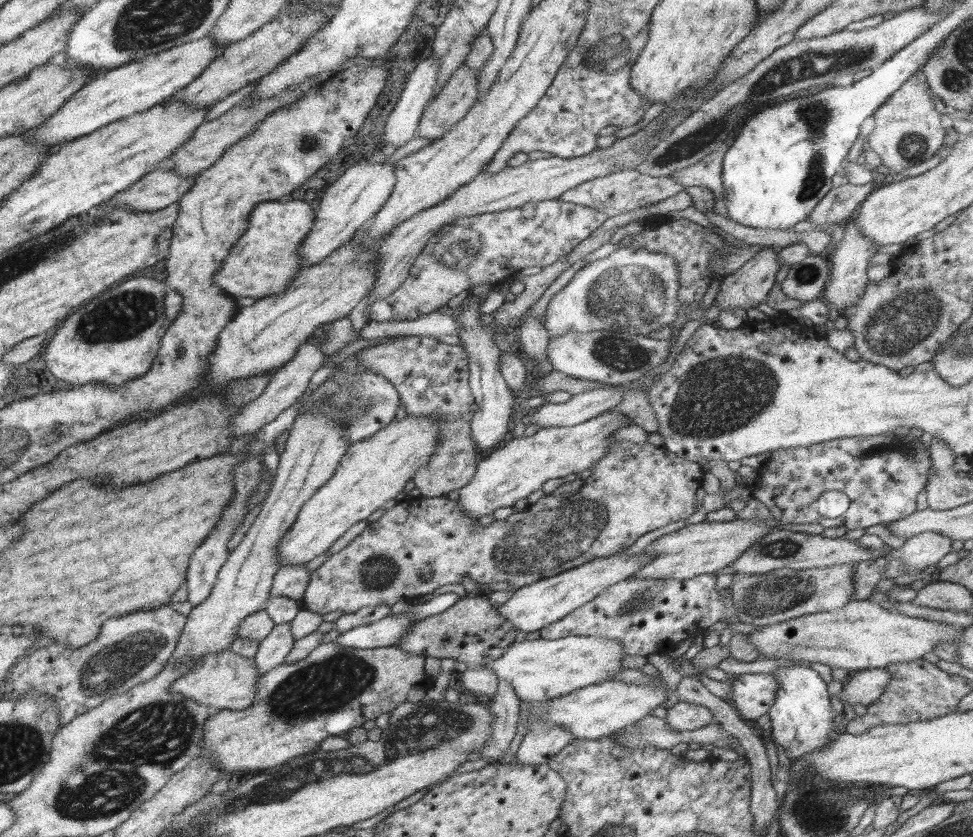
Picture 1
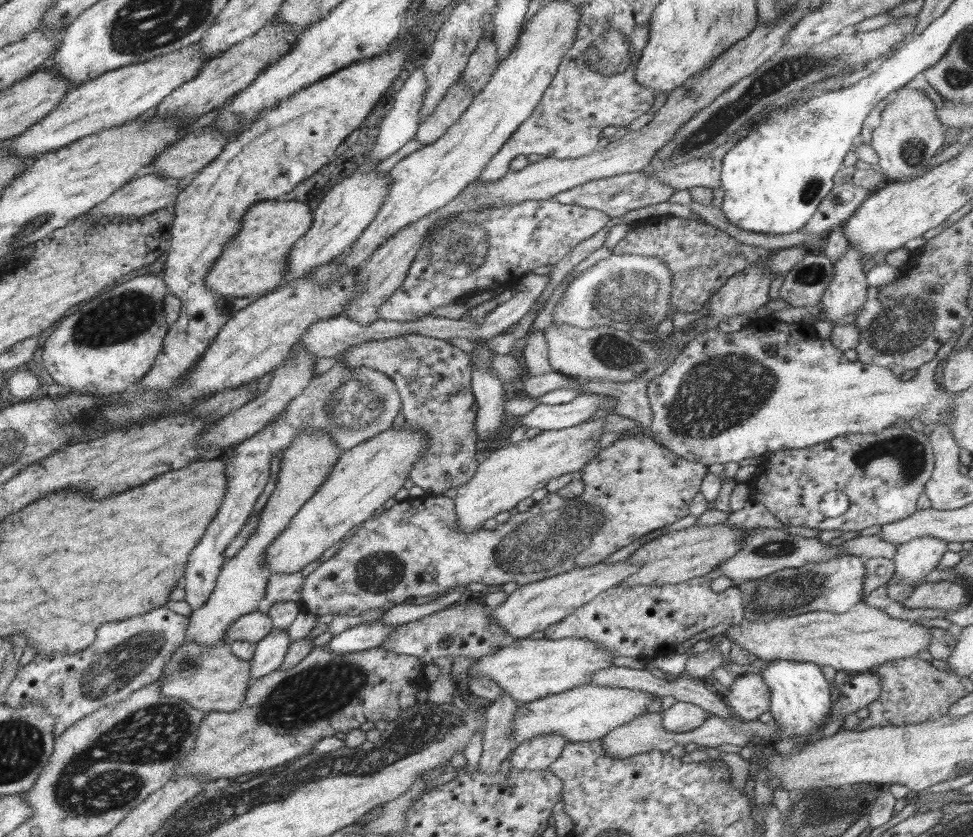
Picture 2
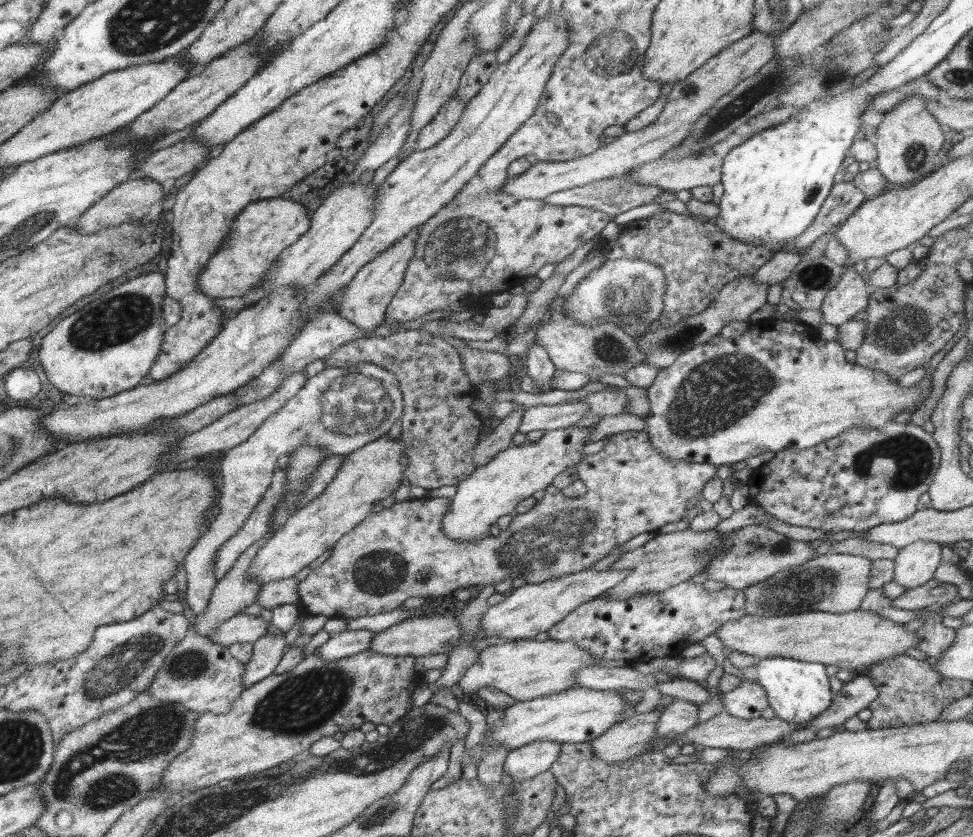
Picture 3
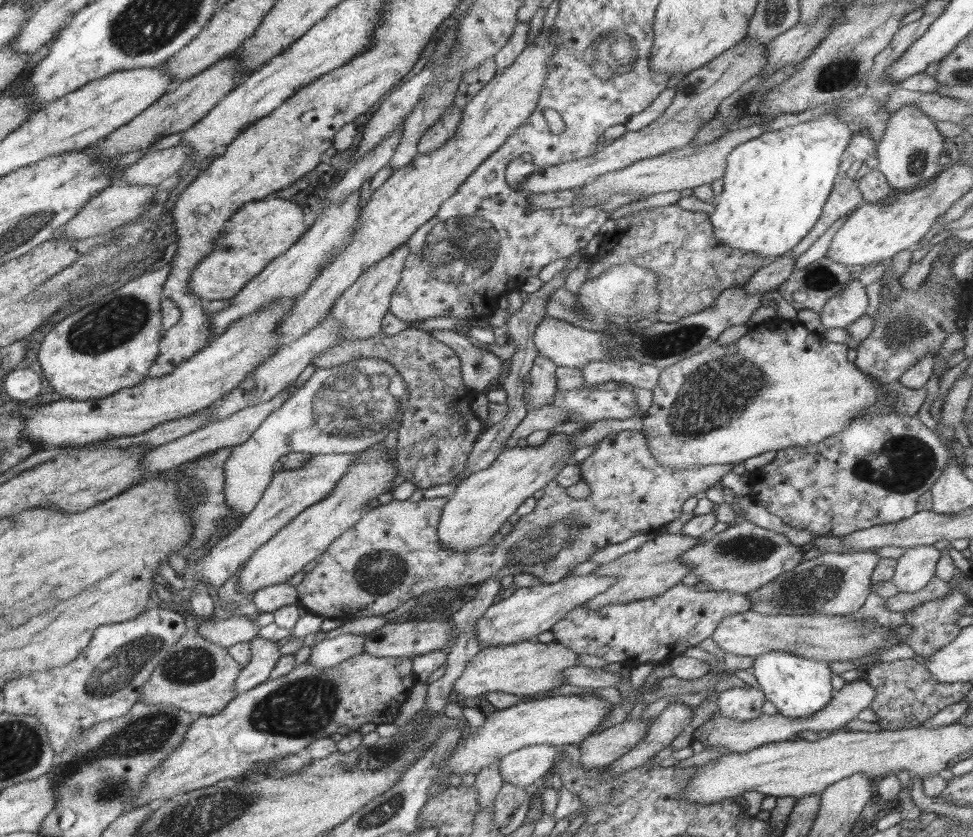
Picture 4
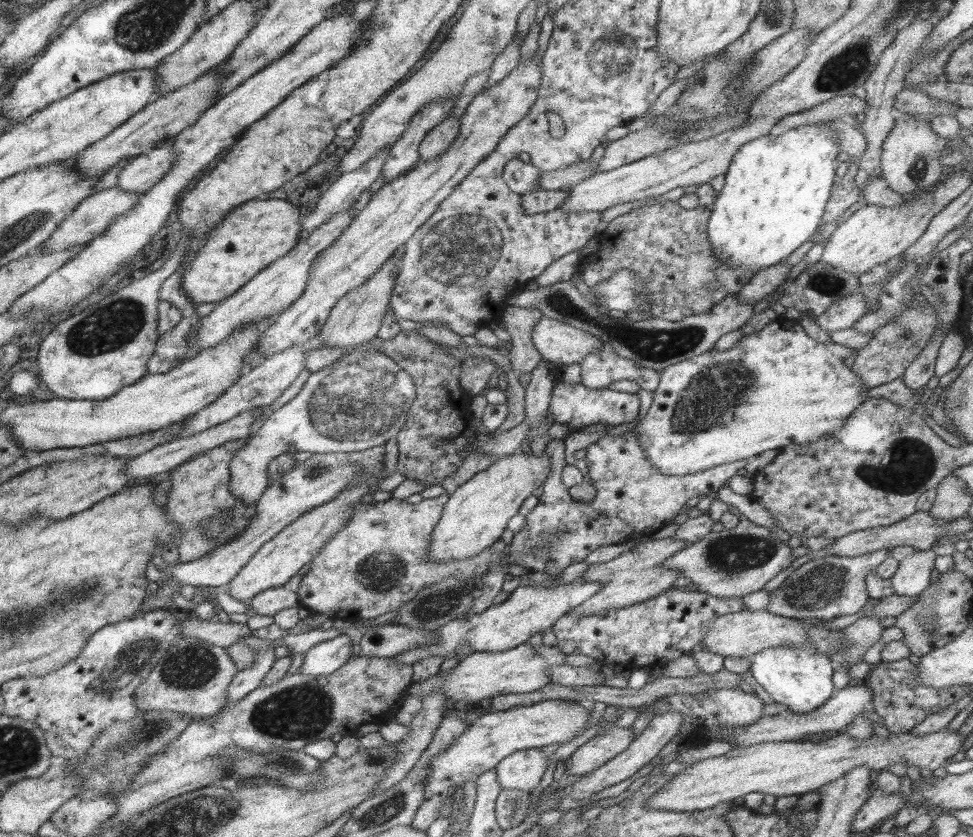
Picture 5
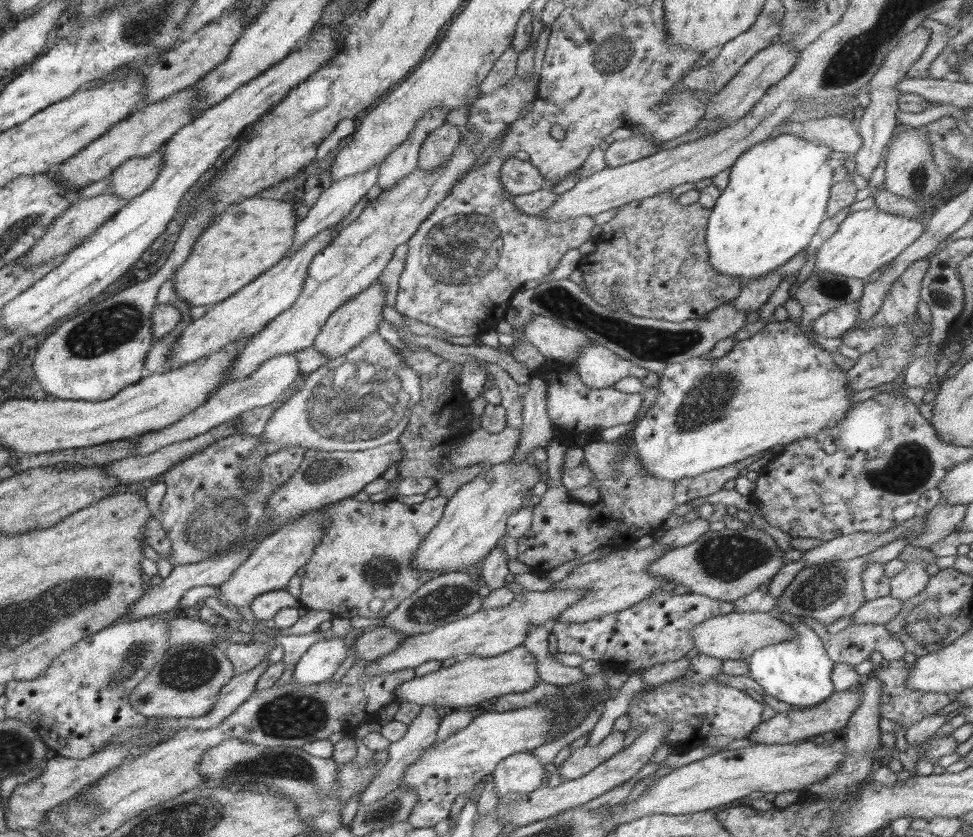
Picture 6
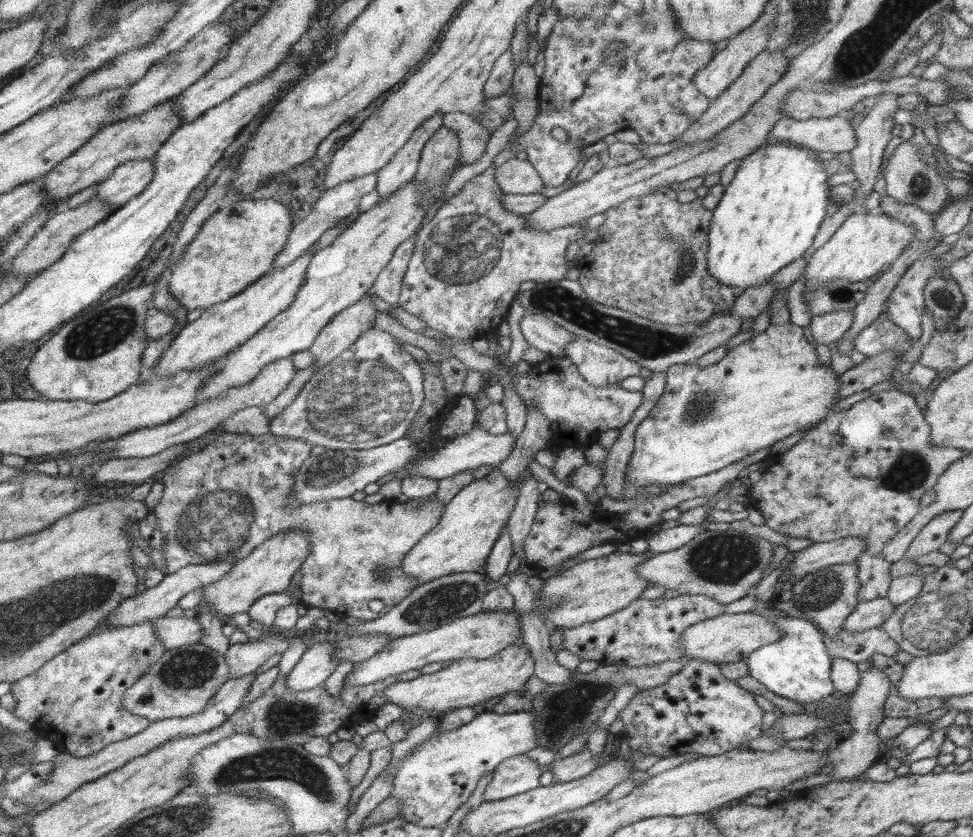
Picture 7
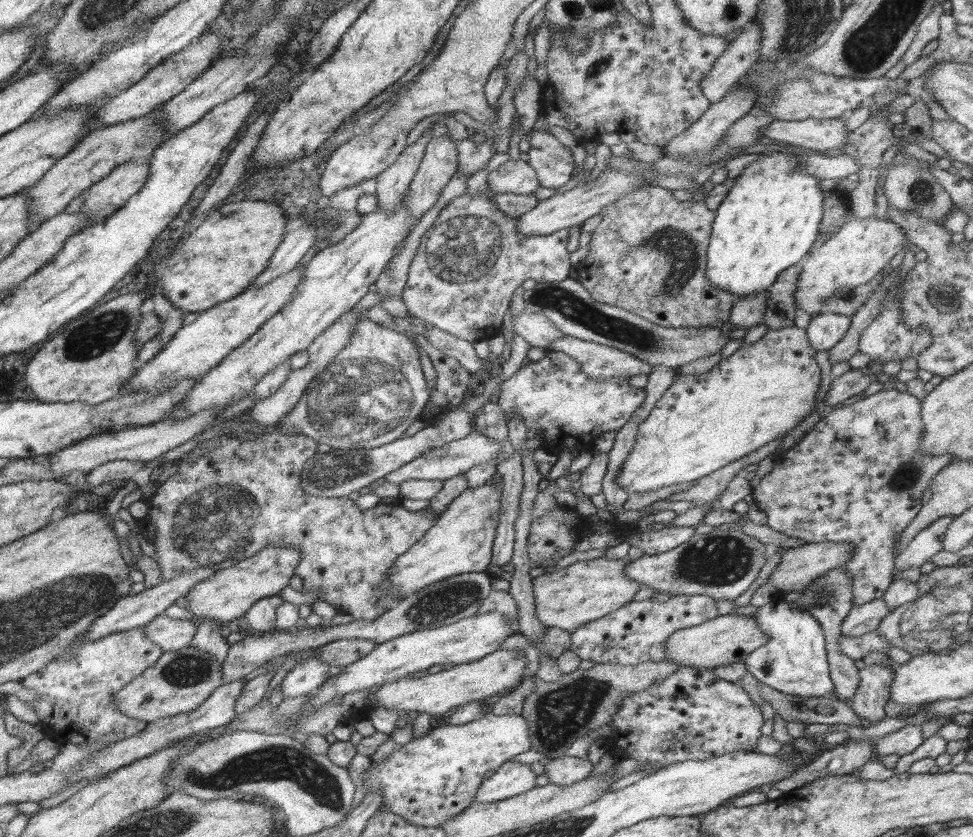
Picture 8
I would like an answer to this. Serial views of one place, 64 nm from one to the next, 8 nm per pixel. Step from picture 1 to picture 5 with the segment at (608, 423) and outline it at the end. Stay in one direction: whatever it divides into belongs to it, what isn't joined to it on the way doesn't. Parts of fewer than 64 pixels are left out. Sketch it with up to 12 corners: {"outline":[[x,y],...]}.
{"outline":[[546,454],[496,459],[449,496],[429,559],[491,547],[551,471]]}

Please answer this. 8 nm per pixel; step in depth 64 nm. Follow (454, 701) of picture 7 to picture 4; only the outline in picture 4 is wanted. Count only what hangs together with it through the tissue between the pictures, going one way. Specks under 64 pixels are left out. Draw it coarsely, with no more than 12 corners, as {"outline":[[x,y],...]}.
{"outline":[[536,640],[484,647],[452,697],[534,697],[556,689],[578,654]]}

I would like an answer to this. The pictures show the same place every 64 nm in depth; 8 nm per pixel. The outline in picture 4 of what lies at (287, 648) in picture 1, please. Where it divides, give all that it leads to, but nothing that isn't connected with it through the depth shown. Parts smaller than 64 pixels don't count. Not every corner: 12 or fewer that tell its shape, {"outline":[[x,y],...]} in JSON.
{"outline":[[250,642],[250,662],[234,682],[238,696],[263,684],[281,657],[279,642]]}

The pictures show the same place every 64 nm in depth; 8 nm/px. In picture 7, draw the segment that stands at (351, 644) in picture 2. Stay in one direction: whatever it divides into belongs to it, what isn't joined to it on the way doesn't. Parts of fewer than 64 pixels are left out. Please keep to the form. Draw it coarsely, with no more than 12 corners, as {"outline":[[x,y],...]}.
{"outline":[[331,641],[309,646],[289,672],[286,688],[323,687],[337,667]]}

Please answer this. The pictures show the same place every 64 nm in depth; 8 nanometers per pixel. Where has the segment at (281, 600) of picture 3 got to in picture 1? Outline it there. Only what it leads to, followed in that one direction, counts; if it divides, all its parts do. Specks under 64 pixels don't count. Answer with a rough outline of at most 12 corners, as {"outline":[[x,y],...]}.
{"outline":[[304,563],[280,567],[269,598],[302,600],[310,577]]}

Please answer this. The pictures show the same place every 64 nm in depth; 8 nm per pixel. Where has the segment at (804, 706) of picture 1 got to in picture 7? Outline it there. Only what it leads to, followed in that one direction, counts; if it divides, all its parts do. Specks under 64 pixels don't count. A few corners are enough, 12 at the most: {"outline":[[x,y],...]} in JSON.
{"outline":[[794,612],[749,676],[801,704],[833,697],[822,631]]}

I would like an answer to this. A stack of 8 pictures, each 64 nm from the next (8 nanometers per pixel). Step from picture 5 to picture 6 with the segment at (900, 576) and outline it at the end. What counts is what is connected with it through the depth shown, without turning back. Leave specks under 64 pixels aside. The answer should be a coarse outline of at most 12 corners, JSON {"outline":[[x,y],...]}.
{"outline":[[906,563],[891,577],[892,598],[906,601],[929,581],[926,564]]}

